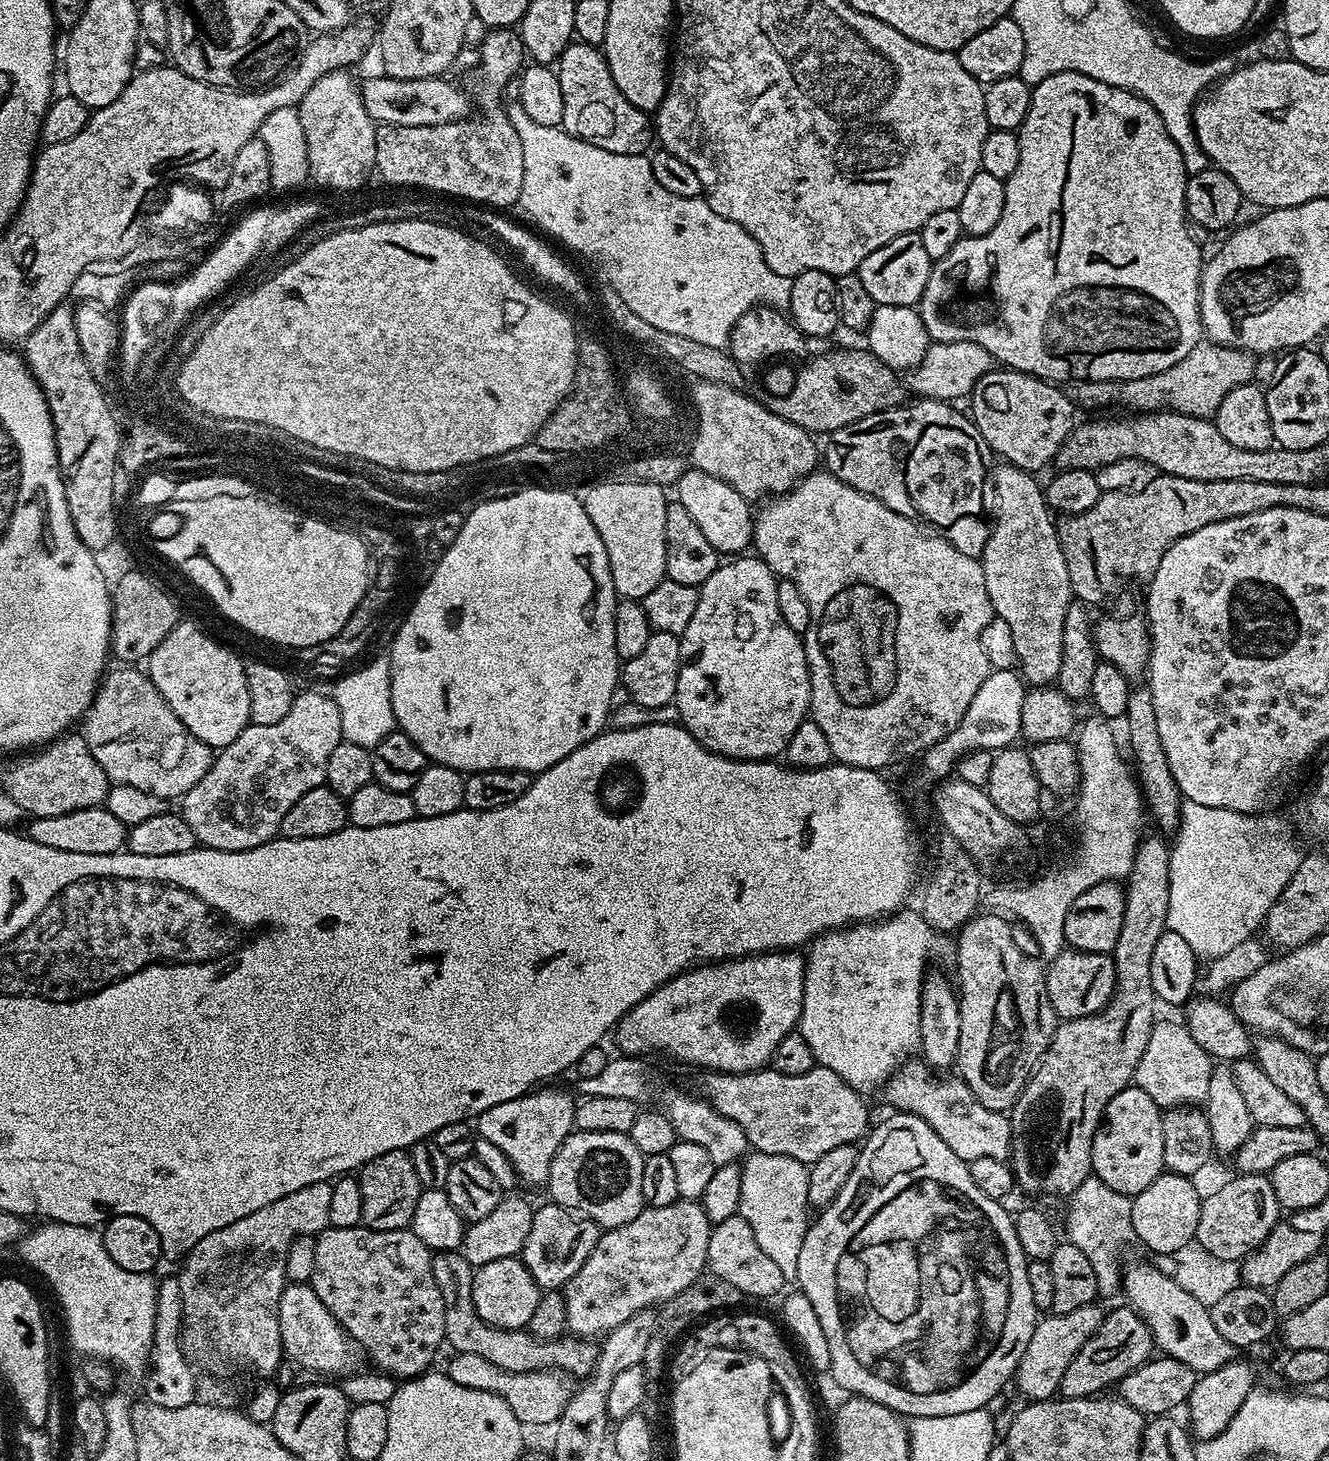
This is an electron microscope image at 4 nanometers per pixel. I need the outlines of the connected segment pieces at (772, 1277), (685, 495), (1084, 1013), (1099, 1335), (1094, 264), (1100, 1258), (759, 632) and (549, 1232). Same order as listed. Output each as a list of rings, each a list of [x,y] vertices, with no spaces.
[[[738,1214],[713,1227],[706,1268],[711,1275],[731,1282],[736,1289],[742,1290],[746,1298],[772,1296],[775,1292],[783,1293],[786,1288],[782,1270],[778,1270],[777,1264],[758,1246],[754,1230],[750,1230],[750,1222],[746,1222],[746,1218]]]
[[[692,466],[674,485],[674,492],[675,499],[682,506],[686,506],[690,518],[694,518],[698,530],[702,530],[702,535],[709,540],[710,546],[714,546],[716,552],[740,554],[747,549],[744,547],[752,544],[754,508],[746,497],[734,490],[734,486],[706,474],[701,468]]]
[[[1059,952],[1046,968],[1046,990],[1057,1021],[1077,1020],[1100,1012],[1116,992],[1116,967],[1106,952]]]
[[[1131,1306],[1123,1307],[1116,1308],[1113,1312],[1109,1311],[1105,1315],[1096,1333],[1085,1342],[1082,1350],[1078,1350],[1074,1362],[1070,1362],[1070,1366],[1066,1366],[1066,1374],[1062,1374],[1062,1382],[1060,1383],[1059,1395],[1061,1397],[1069,1400],[1095,1397],[1097,1394],[1103,1393],[1100,1392],[1103,1388],[1108,1387],[1110,1384],[1115,1385],[1123,1376],[1130,1374],[1138,1366],[1142,1366],[1153,1355],[1152,1332],[1146,1326],[1146,1322]]]
[[[1063,72],[1034,85],[1030,110],[1018,129],[1018,135],[1022,154],[1014,174],[1004,181],[1006,206],[1002,206],[1002,218],[998,218],[998,226],[994,226],[990,234],[964,236],[954,250],[946,254],[946,258],[933,263],[930,282],[926,284],[918,305],[922,322],[926,325],[933,323],[933,308],[940,315],[940,332],[944,340],[969,340],[989,352],[997,365],[1049,382],[1137,380],[1165,372],[1170,370],[1170,366],[1182,362],[1182,358],[1186,358],[1186,354],[1190,354],[1190,350],[1194,350],[1194,346],[1202,340],[1200,275],[1206,260],[1201,255],[1197,238],[1195,240],[1192,237],[1193,229],[1184,210],[1190,174],[1184,165],[1182,150],[1178,150],[1174,138],[1170,138],[1166,122],[1162,122],[1158,110],[1134,92],[1098,82],[1086,74]]]
[[[1093,1174],[1078,1186],[1078,1190],[1070,1197],[1072,1205],[1068,1208],[1067,1243],[1078,1246],[1086,1258],[1090,1258],[1090,1266],[1094,1266],[1094,1278],[1098,1278],[1098,1293],[1101,1297],[1112,1296],[1122,1288],[1122,1263],[1120,1255],[1128,1243],[1133,1243],[1132,1234],[1132,1197],[1118,1194],[1118,1190],[1110,1190],[1106,1182],[1102,1182]]]
[[[740,554],[729,562],[721,563],[719,568],[706,578],[706,582],[699,585],[698,610],[694,610],[694,618],[690,618],[690,626],[686,626],[680,637],[680,673],[676,687],[675,705],[680,715],[679,723],[688,731],[706,750],[716,752],[720,756],[728,756],[732,760],[772,760],[783,757],[790,738],[794,738],[794,730],[809,715],[812,703],[810,690],[810,674],[804,653],[804,642],[801,633],[790,630],[782,613],[778,611],[778,577],[772,573],[770,566],[755,554]]]
[[[547,1203],[533,1211],[530,1235],[526,1238],[522,1259],[541,1290],[560,1290],[570,1278],[574,1278],[574,1274],[578,1274],[582,1262],[590,1258],[600,1240],[602,1229],[593,1220],[585,1220],[561,1204]]]

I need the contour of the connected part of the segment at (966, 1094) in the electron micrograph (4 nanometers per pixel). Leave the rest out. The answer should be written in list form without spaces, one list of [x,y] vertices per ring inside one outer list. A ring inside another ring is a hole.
[[[924,1062],[897,1067],[883,1085],[882,1093],[893,1104],[893,1109],[909,1112],[922,1118],[966,1162],[989,1156],[1007,1161],[1012,1155],[1012,1122],[1003,1112],[992,1112],[959,1078],[935,1080],[933,1069]]]

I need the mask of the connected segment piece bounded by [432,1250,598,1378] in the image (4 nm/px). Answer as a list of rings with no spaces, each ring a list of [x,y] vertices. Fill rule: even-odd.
[[[459,1250],[438,1252],[433,1255],[432,1269],[434,1282],[438,1282],[438,1294],[442,1294],[444,1307],[444,1326],[476,1326],[484,1330],[486,1342],[492,1346],[492,1358],[500,1358],[500,1368],[507,1372],[532,1372],[544,1369],[556,1369],[569,1377],[591,1376],[596,1367],[597,1345],[588,1338],[559,1338],[556,1340],[539,1340],[527,1330],[496,1328],[480,1317],[472,1301],[473,1269]],[[593,1344],[593,1345],[592,1345]]]

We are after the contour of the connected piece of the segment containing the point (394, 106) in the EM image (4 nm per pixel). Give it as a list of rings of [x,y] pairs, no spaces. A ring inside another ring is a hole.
[[[387,74],[372,76],[359,85],[360,97],[364,100],[372,119],[384,126],[442,126],[463,120],[469,115],[468,96],[448,78],[431,76],[417,80],[399,80]]]

